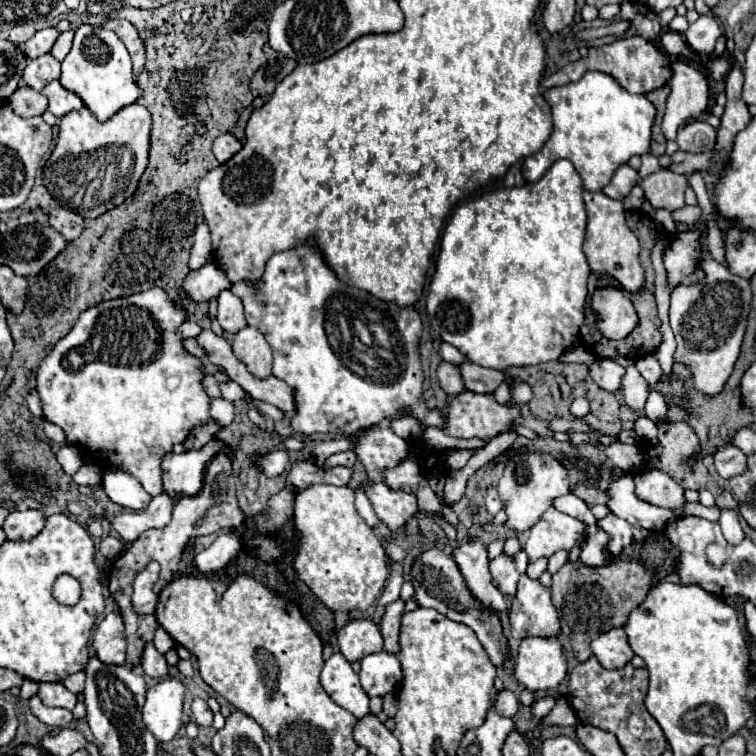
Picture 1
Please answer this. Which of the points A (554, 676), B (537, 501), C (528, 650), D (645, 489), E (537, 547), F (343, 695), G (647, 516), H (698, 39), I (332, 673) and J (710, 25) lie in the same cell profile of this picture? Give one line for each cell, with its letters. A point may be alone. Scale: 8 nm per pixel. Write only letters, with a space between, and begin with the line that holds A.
A C
B
D
E
F I
G
H J

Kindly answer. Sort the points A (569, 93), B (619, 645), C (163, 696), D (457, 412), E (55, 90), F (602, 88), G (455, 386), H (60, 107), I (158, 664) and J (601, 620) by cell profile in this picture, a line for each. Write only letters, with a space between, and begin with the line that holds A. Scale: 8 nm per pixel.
A F
B
C
D
E H
G
I
J

